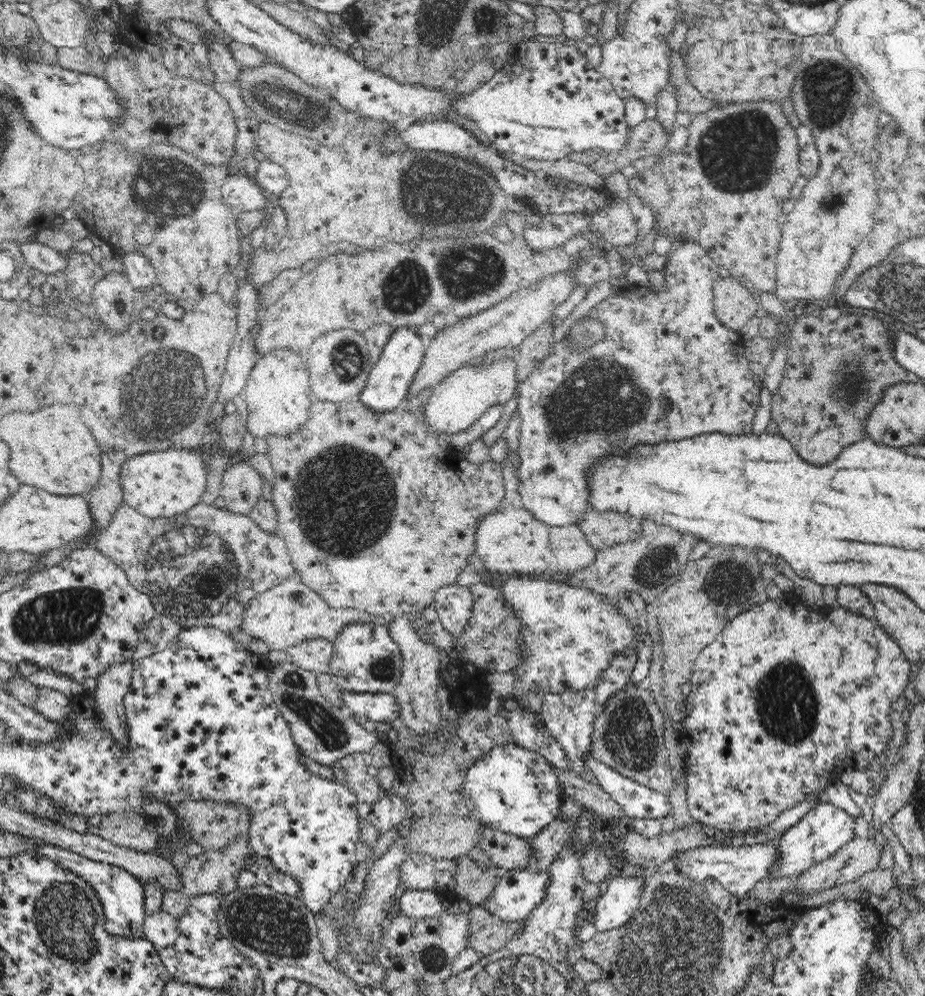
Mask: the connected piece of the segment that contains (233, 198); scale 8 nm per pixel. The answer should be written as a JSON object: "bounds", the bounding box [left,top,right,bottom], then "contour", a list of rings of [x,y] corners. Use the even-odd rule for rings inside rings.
{"bounds":[221,175,269,212],"contour":[[[230,175],[221,188],[225,202],[234,207],[235,212],[264,210],[269,207],[267,194],[246,175]]]}

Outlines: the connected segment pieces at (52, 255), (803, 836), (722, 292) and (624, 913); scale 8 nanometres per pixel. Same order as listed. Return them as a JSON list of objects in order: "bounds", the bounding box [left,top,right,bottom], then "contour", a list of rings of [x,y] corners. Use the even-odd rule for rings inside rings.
[{"bounds":[19,241,66,274],"contour":[[[25,241],[24,243],[19,243],[19,247],[30,269],[35,268],[48,274],[62,271],[66,266],[66,255],[60,254],[51,246],[38,241]]]},{"bounds":[765,801,856,880],"contour":[[[829,801],[820,802],[812,807],[794,826],[786,829],[775,844],[777,856],[768,870],[765,880],[778,877],[796,877],[811,866],[826,860],[835,854],[842,846],[856,838],[854,834],[854,818],[846,811],[837,808]]]},{"bounds":[712,276,757,329],"contour":[[[718,276],[712,288],[712,303],[716,319],[728,329],[740,329],[756,313],[757,297],[752,290],[740,285],[733,276]]]},{"bounds":[592,875,644,932],"contour":[[[636,875],[613,877],[607,890],[598,896],[592,921],[600,932],[612,930],[626,924],[638,910],[644,877]]]}]

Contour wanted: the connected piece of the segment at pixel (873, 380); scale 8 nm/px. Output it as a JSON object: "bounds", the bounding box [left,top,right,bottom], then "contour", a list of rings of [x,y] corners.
{"bounds":[772,303,907,466],"contour":[[[840,303],[841,316],[834,322],[828,322],[822,319],[815,311],[802,311],[798,312],[796,316],[796,322],[790,331],[786,331],[787,339],[787,359],[785,363],[784,378],[780,384],[779,390],[772,397],[772,418],[778,425],[778,434],[784,437],[786,441],[794,447],[796,453],[801,459],[804,459],[808,464],[814,464],[814,466],[824,466],[824,464],[830,464],[838,458],[838,454],[844,449],[848,448],[855,442],[868,438],[865,430],[864,422],[868,418],[868,414],[879,398],[882,398],[882,392],[884,389],[892,384],[902,382],[906,380],[907,371],[894,360],[892,357],[892,337],[890,337],[890,328],[892,325],[884,325],[880,320],[871,318],[867,312],[859,308],[847,306],[845,303]]]}

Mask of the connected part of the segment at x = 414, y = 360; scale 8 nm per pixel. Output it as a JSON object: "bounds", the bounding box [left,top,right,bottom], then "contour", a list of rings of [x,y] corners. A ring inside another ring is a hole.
{"bounds":[360,327,425,413],"contour":[[[411,327],[397,328],[386,343],[378,362],[372,366],[365,387],[360,393],[360,402],[363,407],[368,407],[374,413],[393,411],[398,406],[403,406],[406,396],[420,370],[421,362],[425,355],[424,344],[416,329]]]}

